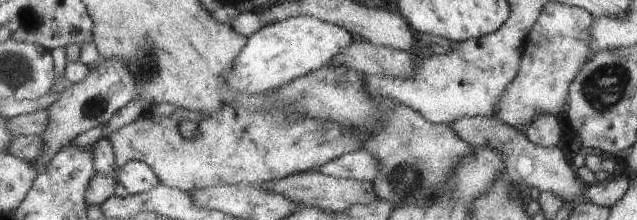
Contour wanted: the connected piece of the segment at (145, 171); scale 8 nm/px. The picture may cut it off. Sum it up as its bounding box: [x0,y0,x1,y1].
[117,160,161,194]

